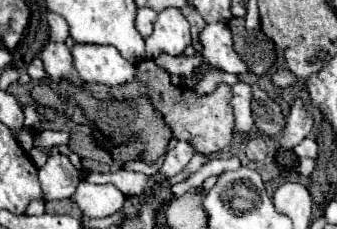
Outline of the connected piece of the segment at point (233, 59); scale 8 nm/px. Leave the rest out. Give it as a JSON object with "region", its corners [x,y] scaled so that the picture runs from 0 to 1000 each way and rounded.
{"region":[[[668,100],[608,109],[591,144],[591,188],[602,205],[602,258],[674,319],[727,319],[727,275],[703,249],[685,188],[685,144]]]}

